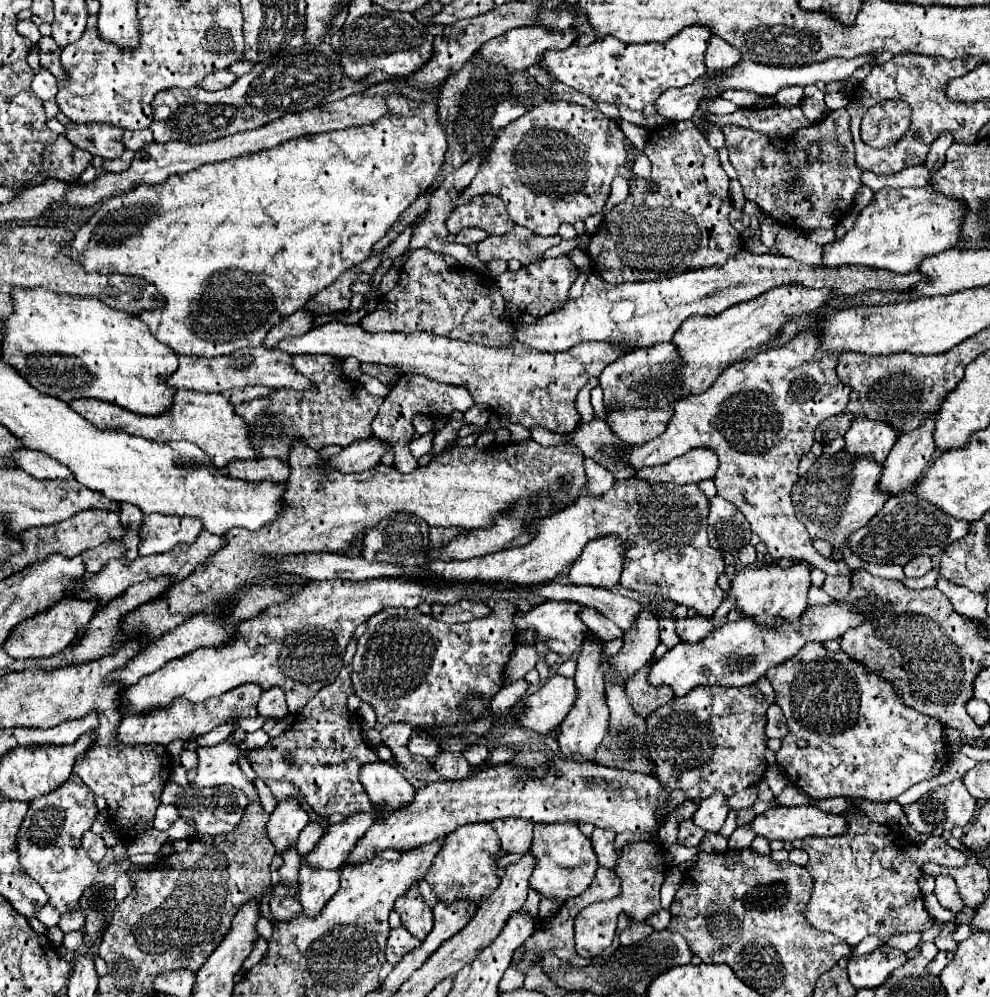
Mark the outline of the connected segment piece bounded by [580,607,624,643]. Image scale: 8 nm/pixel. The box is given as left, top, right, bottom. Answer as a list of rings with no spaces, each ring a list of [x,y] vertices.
[[[584,609],[584,613],[580,613],[580,617],[582,617],[582,621],[588,625],[588,629],[594,633],[594,635],[598,635],[604,643],[608,643],[608,641],[612,641],[612,639],[622,639],[624,637],[624,631],[618,627],[618,625],[614,625],[612,621],[608,621],[606,617],[600,617],[600,613],[596,613],[594,609]]]

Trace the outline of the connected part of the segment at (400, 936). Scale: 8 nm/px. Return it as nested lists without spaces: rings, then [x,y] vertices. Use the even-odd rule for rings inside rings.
[[[404,927],[390,929],[390,937],[388,937],[388,945],[386,945],[386,961],[392,965],[398,965],[400,959],[406,953],[410,953],[412,949],[416,949],[420,943],[422,941],[412,937]]]

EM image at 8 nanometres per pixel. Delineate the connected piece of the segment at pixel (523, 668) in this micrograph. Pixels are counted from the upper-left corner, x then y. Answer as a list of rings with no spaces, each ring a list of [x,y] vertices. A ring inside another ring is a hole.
[[[518,645],[512,659],[510,659],[510,665],[506,667],[506,683],[512,683],[512,681],[518,681],[518,679],[524,679],[524,675],[534,669],[538,661],[538,653],[536,653],[536,647],[526,647],[526,645]]]

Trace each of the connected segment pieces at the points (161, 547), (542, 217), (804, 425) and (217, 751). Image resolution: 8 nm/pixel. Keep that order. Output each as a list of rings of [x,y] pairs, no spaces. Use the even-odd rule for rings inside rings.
[[[144,515],[138,535],[140,555],[166,553],[176,545],[196,541],[202,525],[198,521],[188,521],[186,517],[160,517],[160,515]]]
[[[544,101],[532,107],[524,117],[498,131],[488,157],[480,165],[480,171],[454,201],[454,207],[464,205],[464,201],[468,201],[470,197],[492,193],[506,203],[516,225],[528,227],[538,235],[556,235],[562,223],[574,225],[576,221],[584,221],[586,217],[600,213],[608,199],[610,183],[616,175],[622,175],[628,181],[636,179],[634,173],[626,167],[630,155],[632,151],[628,151],[624,143],[620,125],[604,117],[598,109],[586,109],[582,105],[566,101]]]
[[[812,329],[812,331],[800,333],[780,349],[770,349],[768,353],[758,353],[752,361],[730,365],[728,369],[724,369],[724,373],[720,373],[712,389],[696,397],[684,397],[676,403],[674,407],[676,413],[672,415],[668,429],[658,439],[648,441],[648,445],[640,445],[640,447],[634,445],[630,451],[624,453],[622,459],[634,469],[640,469],[640,467],[664,465],[670,459],[680,457],[686,451],[696,447],[712,449],[718,455],[718,463],[720,463],[714,475],[718,495],[728,499],[732,505],[736,505],[744,513],[744,517],[752,527],[752,533],[760,537],[760,541],[766,545],[768,553],[776,561],[784,557],[792,557],[792,559],[796,557],[822,569],[826,575],[848,577],[852,569],[844,561],[838,561],[838,563],[830,561],[812,547],[812,539],[804,529],[804,525],[796,519],[794,507],[790,501],[792,485],[798,481],[798,473],[796,473],[798,463],[814,445],[816,425],[832,415],[840,415],[848,405],[848,397],[850,397],[848,385],[844,385],[836,377],[838,355],[824,355],[820,361],[812,361],[818,347],[820,347],[818,331]]]
[[[224,741],[214,747],[198,747],[196,753],[198,753],[200,763],[198,763],[196,779],[192,781],[194,787],[202,789],[202,787],[214,787],[220,783],[228,783],[248,793],[250,801],[258,801],[252,781],[240,771],[236,763],[238,757],[242,755],[236,743]]]

